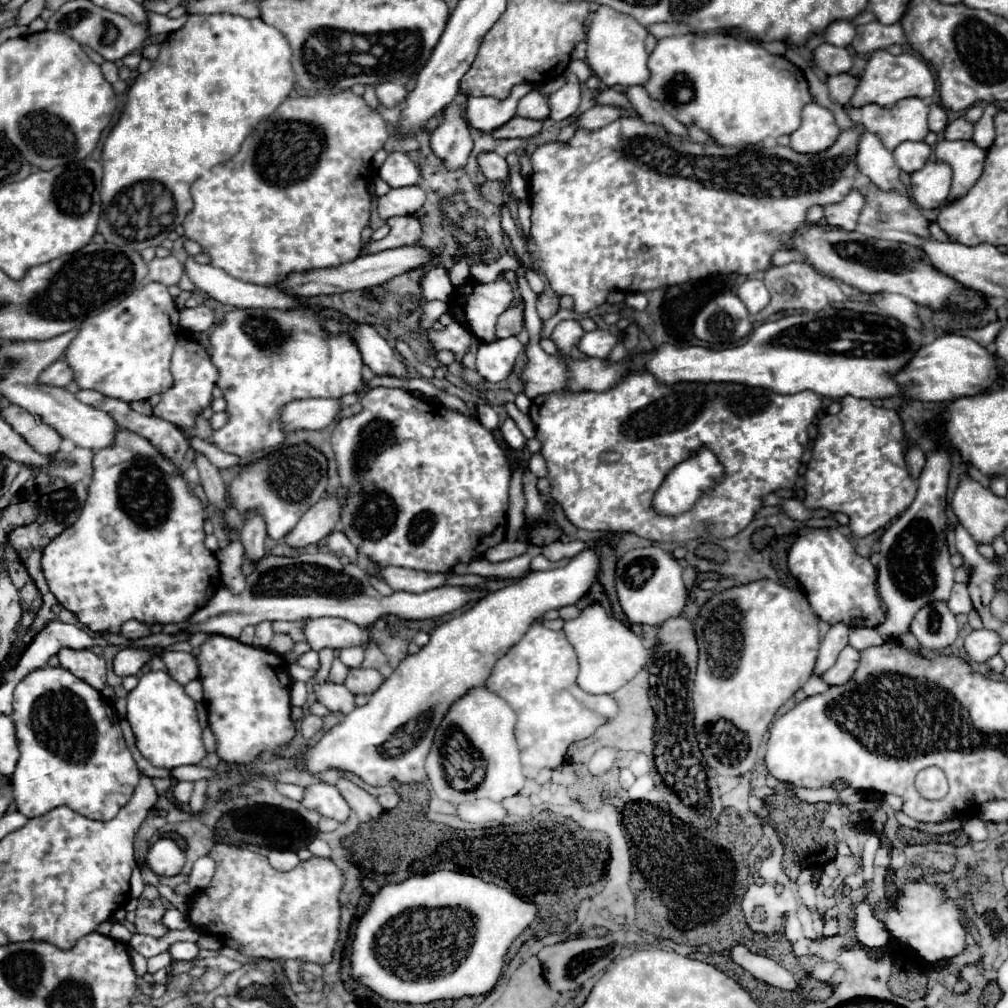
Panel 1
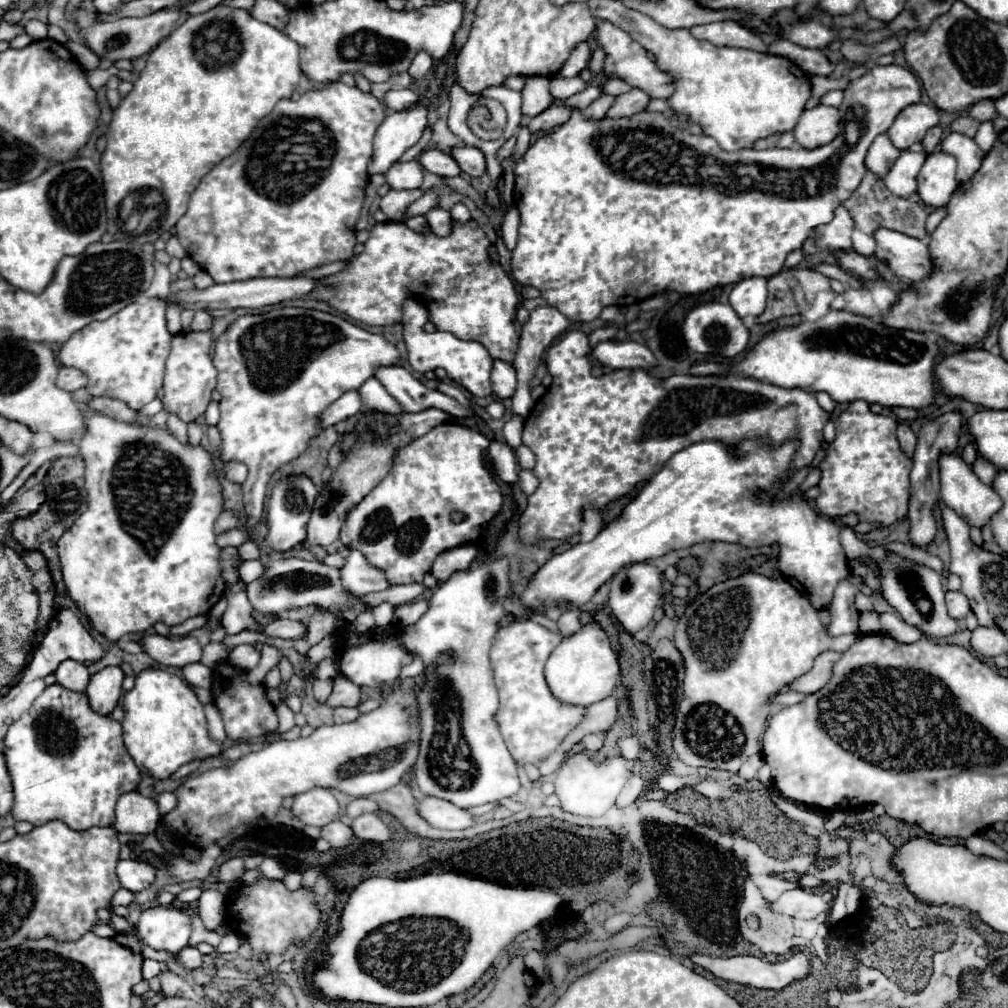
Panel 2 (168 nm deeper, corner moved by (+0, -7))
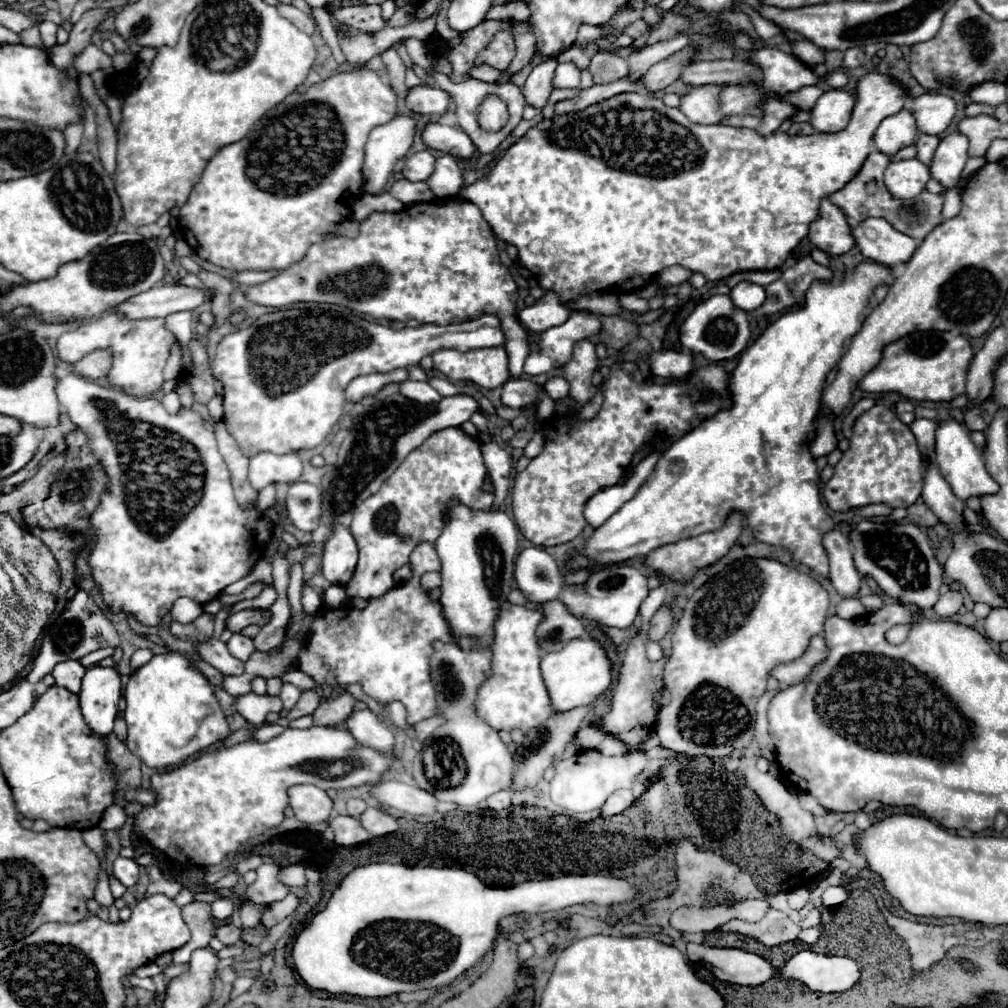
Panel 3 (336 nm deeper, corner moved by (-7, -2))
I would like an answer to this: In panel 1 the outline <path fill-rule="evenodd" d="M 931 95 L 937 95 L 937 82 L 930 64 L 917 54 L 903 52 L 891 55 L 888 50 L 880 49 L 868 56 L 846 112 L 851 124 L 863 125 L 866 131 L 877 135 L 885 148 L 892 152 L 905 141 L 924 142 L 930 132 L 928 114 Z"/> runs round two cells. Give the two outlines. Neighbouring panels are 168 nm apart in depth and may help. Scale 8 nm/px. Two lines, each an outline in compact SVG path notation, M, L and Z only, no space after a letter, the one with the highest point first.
M880 49L868 56L866 67L858 77L857 88L846 109L875 104L888 110L901 99L920 97L931 100L931 95L937 95L937 82L930 64L917 54L903 52L900 55L891 55L888 50Z
M908 97L901 99L885 110L883 107L870 104L861 108L848 108L848 119L851 124L861 124L866 131L873 132L877 135L881 142L885 144L885 148L894 151L900 143L905 141L924 142L925 136L929 134L928 114L931 101L929 99L920 99L920 97Z

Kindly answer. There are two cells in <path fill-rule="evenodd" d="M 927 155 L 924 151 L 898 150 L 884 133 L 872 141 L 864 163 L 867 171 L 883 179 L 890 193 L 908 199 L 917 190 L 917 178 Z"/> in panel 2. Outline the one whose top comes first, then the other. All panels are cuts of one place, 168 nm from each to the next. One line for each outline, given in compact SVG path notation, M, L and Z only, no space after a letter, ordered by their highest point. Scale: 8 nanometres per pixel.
M886 133L879 134L869 148L865 156L866 170L876 175L877 178L884 179L890 167L897 160L902 150L898 150Z
M911 149L903 150L897 157L893 167L885 175L883 182L890 193L900 198L911 196L917 190L918 175L927 159L927 153L922 151L912 152Z

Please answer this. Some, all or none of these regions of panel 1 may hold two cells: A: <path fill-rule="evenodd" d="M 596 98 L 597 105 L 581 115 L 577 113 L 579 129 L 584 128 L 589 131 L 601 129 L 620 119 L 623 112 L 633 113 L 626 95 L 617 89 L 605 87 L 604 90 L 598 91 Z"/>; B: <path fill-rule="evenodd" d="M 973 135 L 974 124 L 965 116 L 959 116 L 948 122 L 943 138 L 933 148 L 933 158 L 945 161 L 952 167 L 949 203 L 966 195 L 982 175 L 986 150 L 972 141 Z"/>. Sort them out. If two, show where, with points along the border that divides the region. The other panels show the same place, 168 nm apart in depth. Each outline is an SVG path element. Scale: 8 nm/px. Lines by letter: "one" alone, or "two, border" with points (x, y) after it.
A: two, border (597, 104), (615, 104), (623, 111)
B: two, border (943, 138), (957, 139), (971, 140)

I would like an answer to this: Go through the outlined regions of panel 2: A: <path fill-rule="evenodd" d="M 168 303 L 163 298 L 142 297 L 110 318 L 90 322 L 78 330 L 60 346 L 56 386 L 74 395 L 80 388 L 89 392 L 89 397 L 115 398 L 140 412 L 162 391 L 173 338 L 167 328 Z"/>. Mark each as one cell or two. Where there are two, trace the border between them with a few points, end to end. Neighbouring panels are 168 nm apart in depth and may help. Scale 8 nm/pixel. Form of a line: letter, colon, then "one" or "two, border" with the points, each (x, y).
A: two, border (60, 365), (80, 369), (87, 379), (84, 389)

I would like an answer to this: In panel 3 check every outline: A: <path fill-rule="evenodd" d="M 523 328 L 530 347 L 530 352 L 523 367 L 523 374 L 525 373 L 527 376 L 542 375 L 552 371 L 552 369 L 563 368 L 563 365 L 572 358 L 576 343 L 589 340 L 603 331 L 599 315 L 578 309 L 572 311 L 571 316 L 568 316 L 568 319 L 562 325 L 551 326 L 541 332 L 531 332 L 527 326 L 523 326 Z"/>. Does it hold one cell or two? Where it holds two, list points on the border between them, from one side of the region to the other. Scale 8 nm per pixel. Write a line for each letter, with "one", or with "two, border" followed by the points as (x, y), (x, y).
A: one

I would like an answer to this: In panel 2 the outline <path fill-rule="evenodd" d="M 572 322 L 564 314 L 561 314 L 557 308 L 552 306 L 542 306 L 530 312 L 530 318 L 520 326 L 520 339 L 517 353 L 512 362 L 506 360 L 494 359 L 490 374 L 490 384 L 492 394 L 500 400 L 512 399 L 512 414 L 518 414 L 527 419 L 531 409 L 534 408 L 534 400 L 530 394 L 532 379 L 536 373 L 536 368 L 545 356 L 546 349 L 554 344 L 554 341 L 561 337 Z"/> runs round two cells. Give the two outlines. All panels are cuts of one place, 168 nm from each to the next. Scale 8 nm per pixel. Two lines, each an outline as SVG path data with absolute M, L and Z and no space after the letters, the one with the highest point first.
M546 305L532 310L529 320L520 326L519 346L512 360L518 382L515 394L512 396L512 414L518 414L523 419L527 419L527 416L529 416L531 409L534 408L534 400L530 394L530 389L536 368L545 356L546 349L552 346L558 337L566 333L571 324L572 322L564 314L561 314L557 308Z
M494 359L490 374L490 384L492 394L497 399L512 399L518 384L513 363Z

